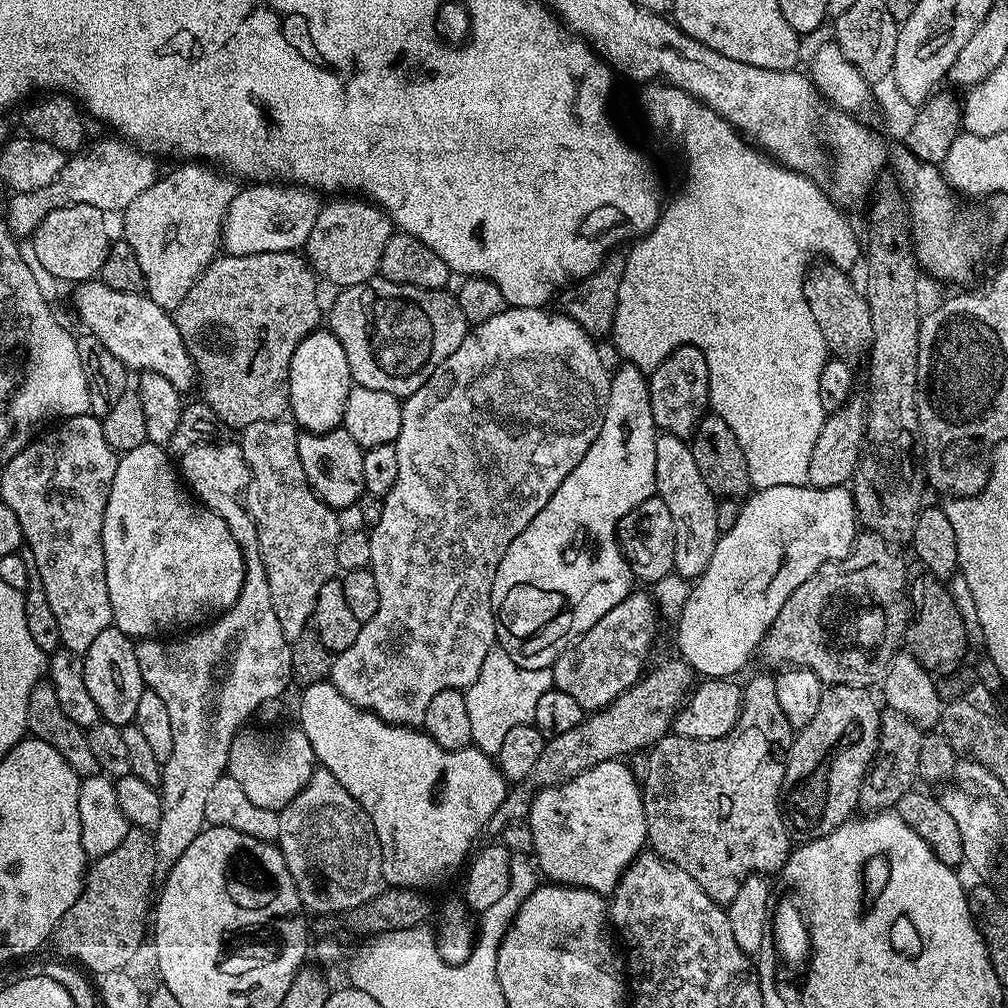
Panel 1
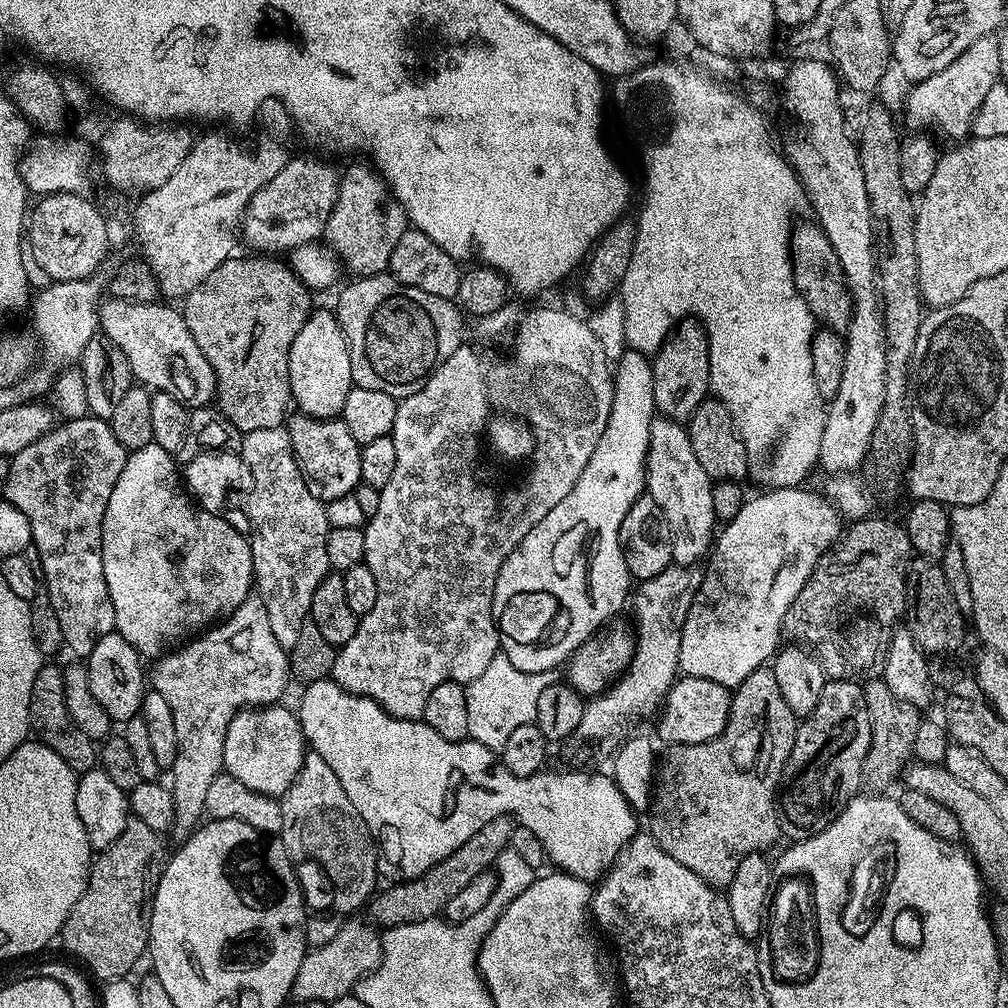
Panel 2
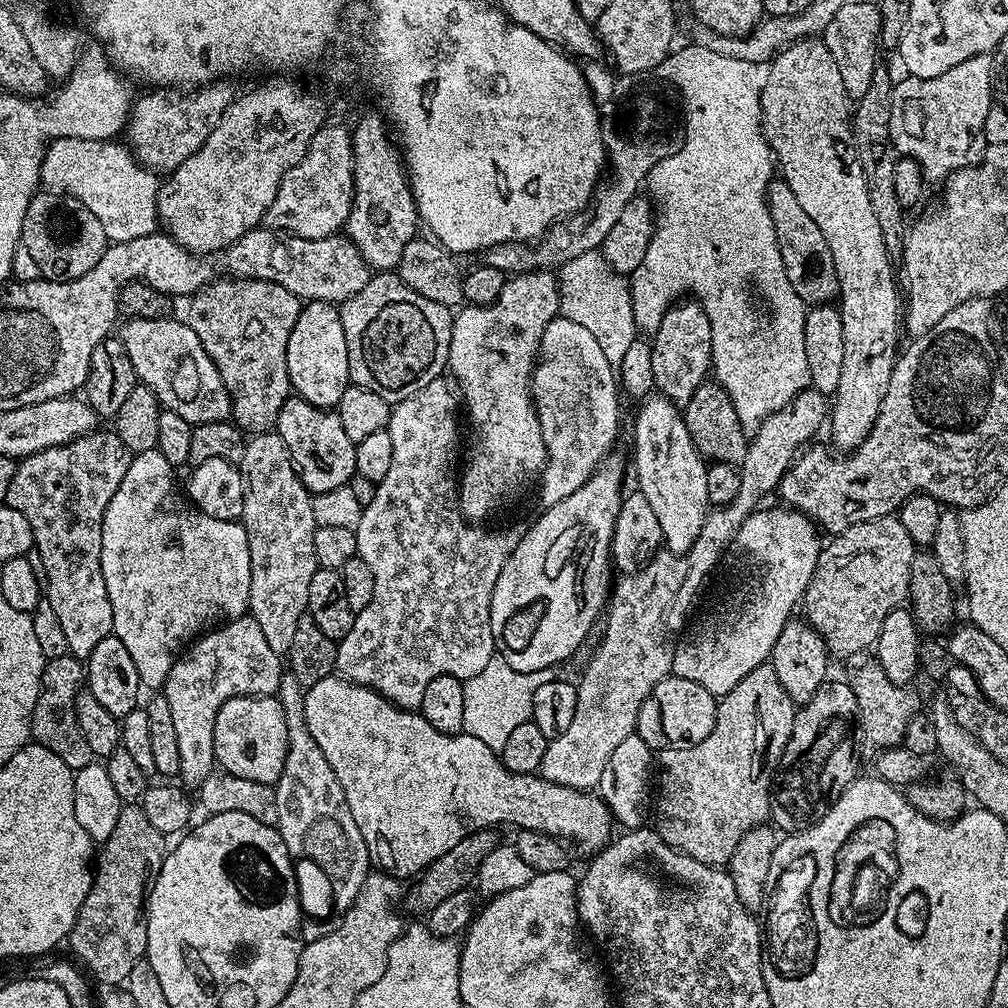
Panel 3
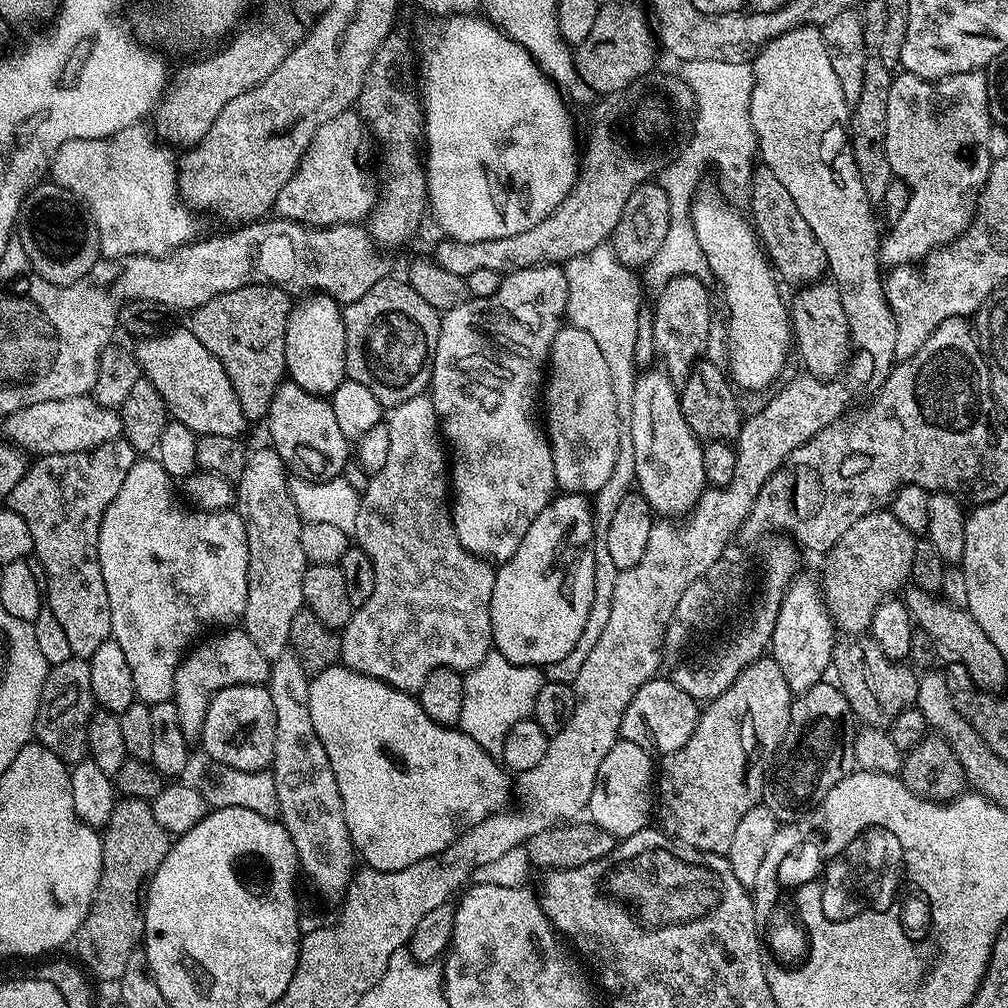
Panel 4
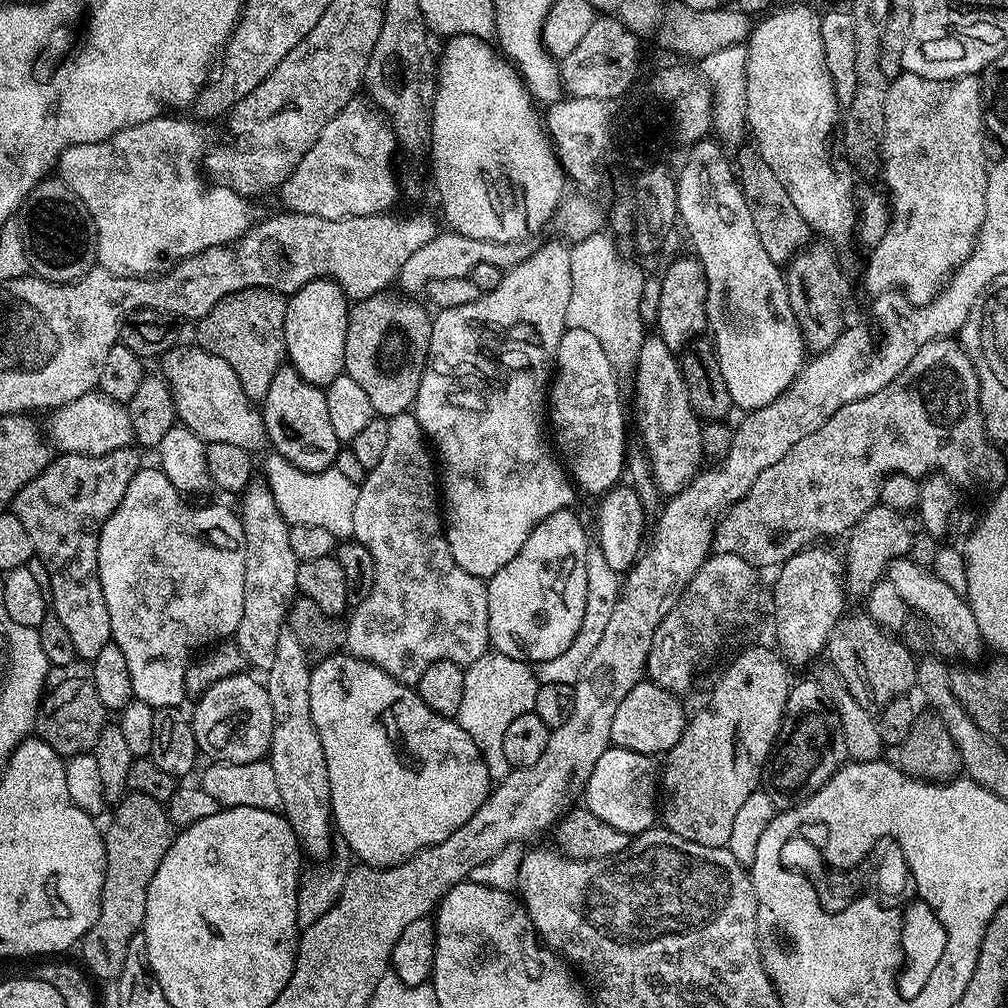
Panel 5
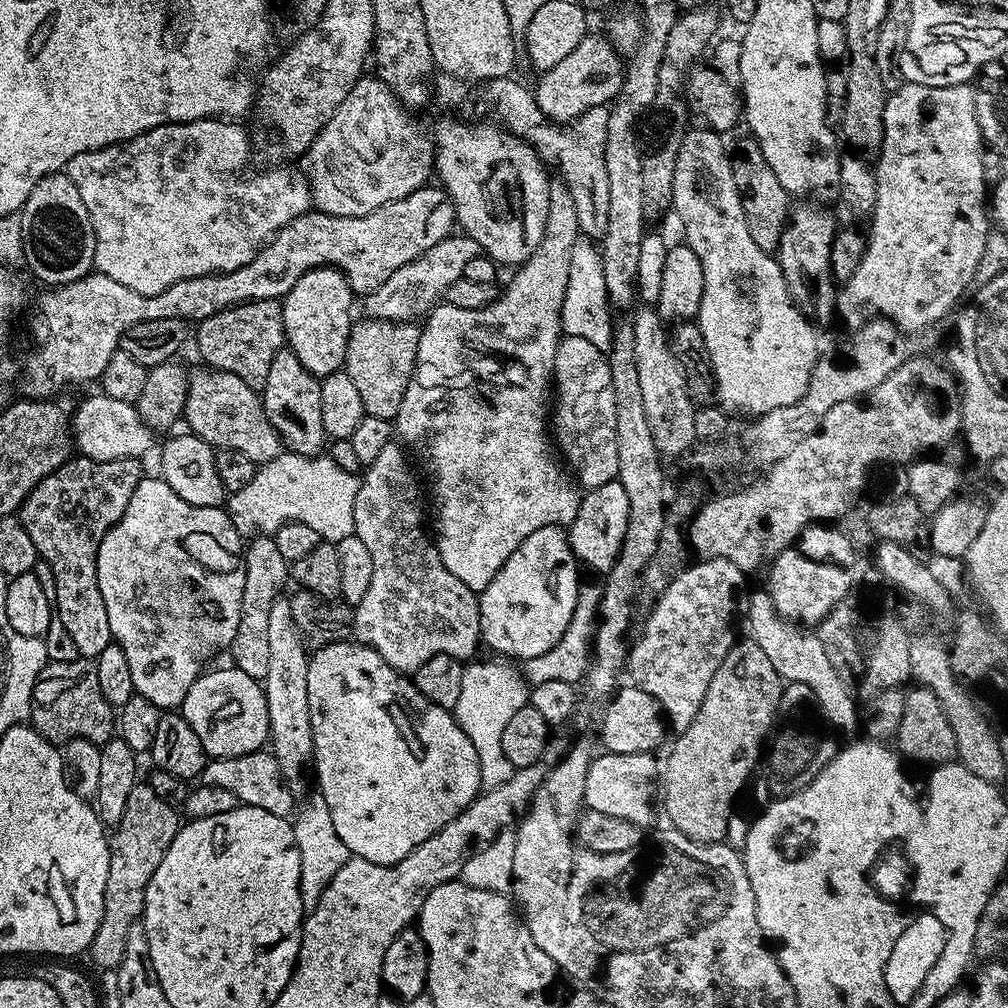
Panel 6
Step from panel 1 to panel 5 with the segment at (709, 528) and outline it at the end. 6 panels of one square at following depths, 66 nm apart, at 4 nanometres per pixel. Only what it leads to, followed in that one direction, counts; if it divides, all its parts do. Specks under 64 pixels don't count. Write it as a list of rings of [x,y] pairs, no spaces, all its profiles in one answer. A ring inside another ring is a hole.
[[[659,334],[645,335],[641,344],[641,352],[638,354],[634,377],[636,376],[636,424],[640,427],[640,440],[642,451],[648,458],[648,464],[652,468],[652,477],[656,483],[656,489],[665,497],[677,496],[687,484],[701,471],[702,461],[705,459],[702,452],[702,438],[700,430],[702,421],[690,406],[690,398],[686,394],[686,382],[684,372],[680,369],[677,353],[662,342]]]

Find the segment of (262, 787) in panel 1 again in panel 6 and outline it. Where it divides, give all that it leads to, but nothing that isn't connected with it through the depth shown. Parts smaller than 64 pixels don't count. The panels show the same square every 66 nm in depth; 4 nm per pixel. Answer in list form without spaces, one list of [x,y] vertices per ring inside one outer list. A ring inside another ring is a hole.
[[[235,666],[227,667],[199,675],[178,707],[212,758],[259,752],[270,740],[263,683]]]

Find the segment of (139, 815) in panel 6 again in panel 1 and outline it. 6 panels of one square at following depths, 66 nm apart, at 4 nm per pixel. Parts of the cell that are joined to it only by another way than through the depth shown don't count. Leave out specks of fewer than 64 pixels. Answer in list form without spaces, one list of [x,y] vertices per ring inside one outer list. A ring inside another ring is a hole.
[[[129,827],[118,850],[110,850],[110,854],[91,861],[84,878],[84,889],[55,930],[54,945],[61,952],[59,955],[92,974],[127,969],[128,963],[139,954],[140,947],[146,944],[152,883],[156,880],[156,868],[160,867],[155,835],[142,828]]]

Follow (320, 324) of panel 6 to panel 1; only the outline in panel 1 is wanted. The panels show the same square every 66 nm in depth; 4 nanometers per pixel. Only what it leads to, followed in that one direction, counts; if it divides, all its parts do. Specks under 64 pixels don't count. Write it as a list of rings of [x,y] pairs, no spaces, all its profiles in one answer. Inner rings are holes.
[[[331,330],[311,332],[302,338],[302,342],[298,342],[294,358],[290,358],[288,375],[288,407],[297,429],[305,432],[333,432],[335,428],[341,427],[346,398],[350,398],[352,387],[354,385],[350,362],[346,362],[346,350],[342,350],[342,342],[338,342]]]

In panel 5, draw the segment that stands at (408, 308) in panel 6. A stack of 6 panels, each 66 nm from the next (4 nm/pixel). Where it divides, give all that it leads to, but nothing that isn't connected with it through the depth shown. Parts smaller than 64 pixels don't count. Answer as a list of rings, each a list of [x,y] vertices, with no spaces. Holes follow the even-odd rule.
[[[451,230],[437,231],[426,246],[422,246],[416,253],[410,254],[406,262],[402,262],[402,270],[398,277],[398,288],[404,294],[423,293],[427,289],[428,281],[440,278],[462,278],[474,270],[474,266],[498,266],[501,270],[507,270],[518,266],[518,262],[526,262],[534,251],[533,245],[528,240],[515,240],[514,242],[490,242],[482,238],[470,238],[460,232]]]

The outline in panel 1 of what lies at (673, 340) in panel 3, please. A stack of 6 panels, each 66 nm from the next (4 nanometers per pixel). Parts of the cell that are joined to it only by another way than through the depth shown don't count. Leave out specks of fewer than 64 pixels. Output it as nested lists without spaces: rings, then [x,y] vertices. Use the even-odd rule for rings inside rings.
[[[692,344],[675,348],[648,376],[648,389],[650,414],[654,414],[657,429],[670,436],[691,437],[710,408],[708,363],[702,350]]]

